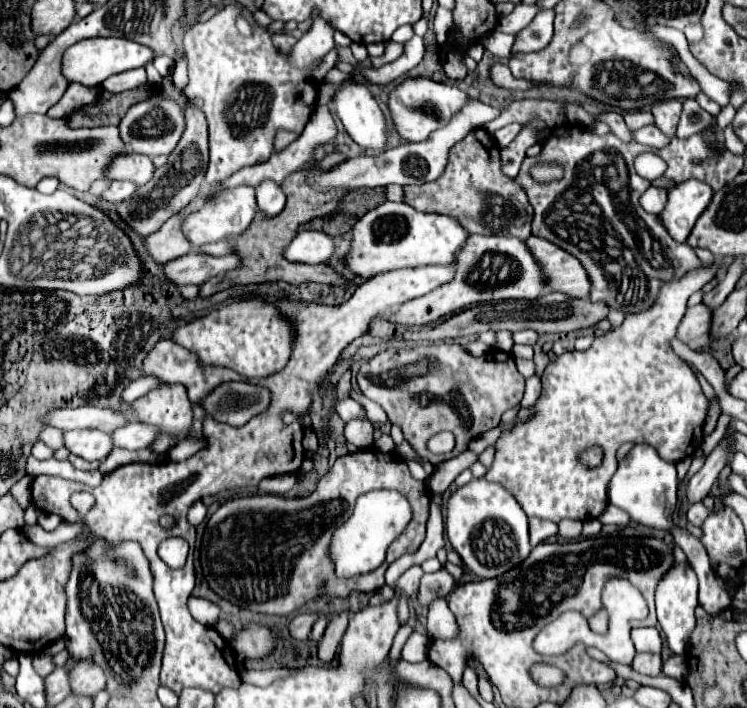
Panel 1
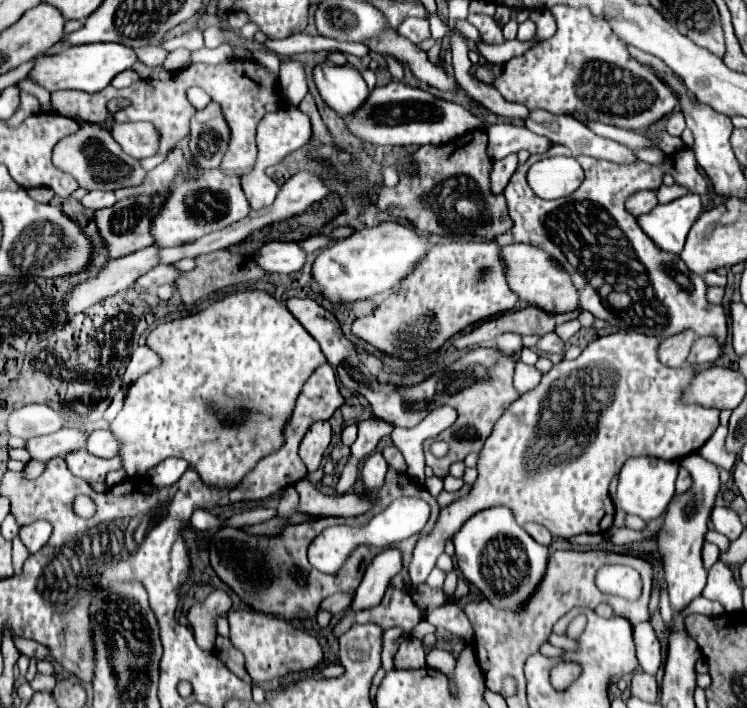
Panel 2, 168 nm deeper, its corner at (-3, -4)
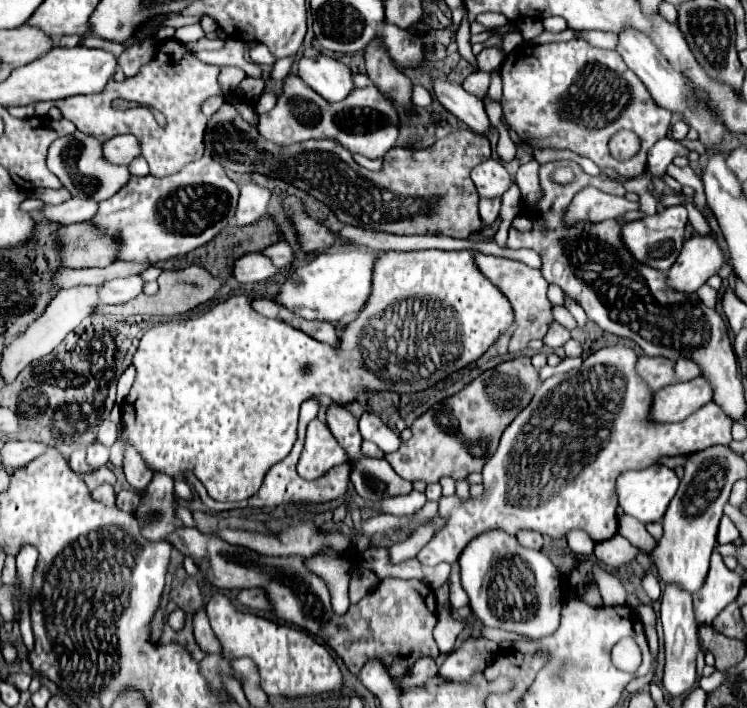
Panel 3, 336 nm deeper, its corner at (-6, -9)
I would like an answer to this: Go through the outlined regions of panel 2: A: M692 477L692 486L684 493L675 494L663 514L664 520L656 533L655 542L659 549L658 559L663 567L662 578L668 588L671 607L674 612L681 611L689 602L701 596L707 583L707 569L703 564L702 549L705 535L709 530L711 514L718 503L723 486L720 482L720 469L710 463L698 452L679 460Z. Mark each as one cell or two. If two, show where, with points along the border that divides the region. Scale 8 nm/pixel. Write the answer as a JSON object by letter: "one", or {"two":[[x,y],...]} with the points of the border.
{"A":"one"}

